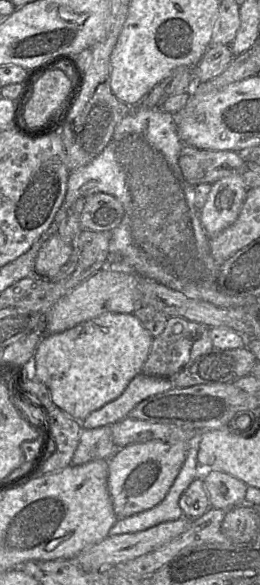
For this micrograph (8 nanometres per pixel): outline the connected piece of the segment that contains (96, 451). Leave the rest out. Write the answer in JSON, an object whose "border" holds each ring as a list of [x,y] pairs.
{"border":[[[110,425],[94,429],[81,426],[79,444],[71,465],[82,465],[100,459],[109,460],[119,449],[121,448],[113,442]]]}

